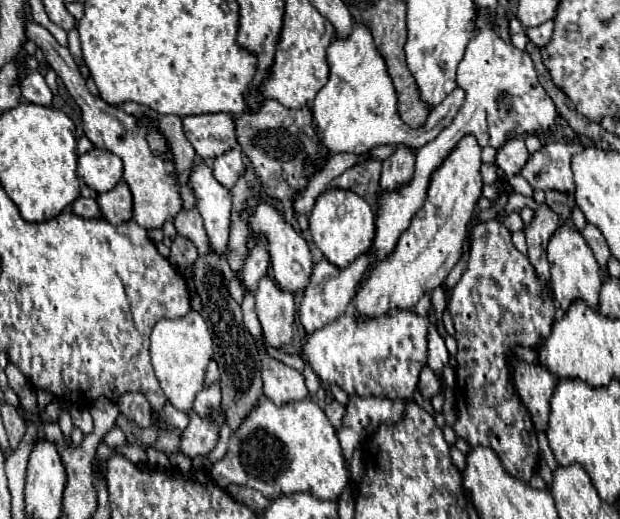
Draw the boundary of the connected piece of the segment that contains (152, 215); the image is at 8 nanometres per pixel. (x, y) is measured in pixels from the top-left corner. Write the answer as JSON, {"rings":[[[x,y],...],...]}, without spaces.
{"rings":[[[35,21],[27,23],[25,35],[27,35],[27,39],[33,39],[35,45],[43,51],[49,65],[63,79],[67,91],[71,93],[71,97],[81,107],[85,135],[91,139],[91,143],[97,149],[107,149],[107,151],[121,157],[123,167],[125,167],[123,169],[123,181],[129,185],[129,189],[133,193],[133,219],[141,227],[145,227],[147,231],[163,227],[165,221],[173,221],[175,215],[181,211],[181,197],[179,197],[179,187],[177,187],[177,177],[175,177],[175,165],[171,161],[167,161],[165,157],[155,157],[151,153],[149,143],[145,139],[145,135],[147,135],[145,127],[139,127],[137,119],[133,115],[127,115],[121,109],[111,107],[103,99],[93,97],[89,93],[89,89],[85,87],[85,79],[81,77],[69,49],[59,45],[55,41],[55,37],[45,27],[37,25]]]}

